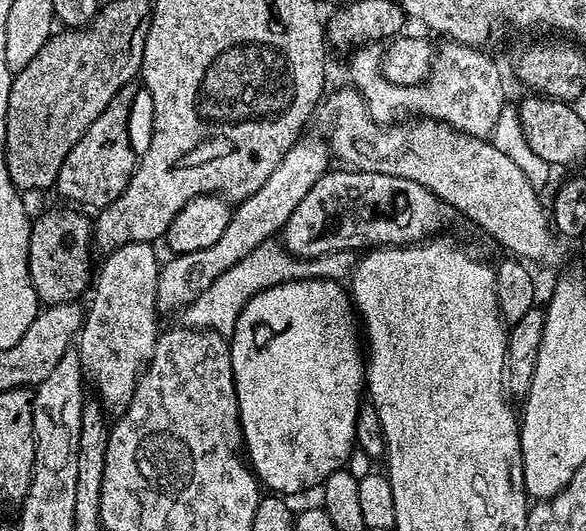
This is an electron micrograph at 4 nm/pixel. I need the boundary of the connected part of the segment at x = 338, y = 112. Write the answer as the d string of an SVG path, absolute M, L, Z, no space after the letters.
M354 88L339 90L336 94L328 93L321 106L321 114L331 121L331 136L329 135L330 149L337 159L344 158L344 163L355 164L360 158L362 165L368 170L376 170L389 176L401 176L405 180L417 180L429 192L433 192L445 204L454 208L458 215L468 218L475 225L480 226L485 233L507 249L508 255L528 263L540 262L543 266L555 266L562 260L563 254L555 243L556 231L553 229L552 219L549 217L548 207L543 206L539 199L540 191L505 156L495 147L494 142L486 138L474 138L455 130L444 122L434 122L432 118L418 120L403 120L398 124L384 124L375 121L368 103L363 103L364 95Z

